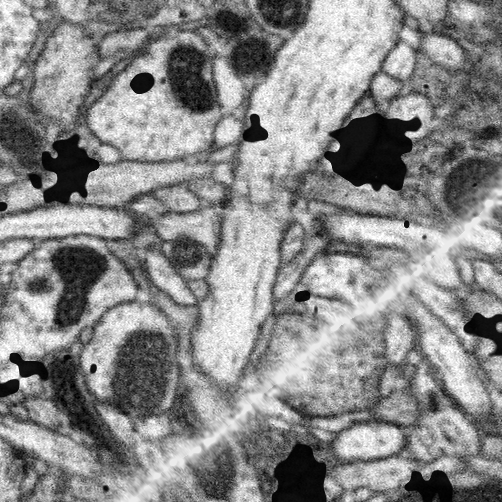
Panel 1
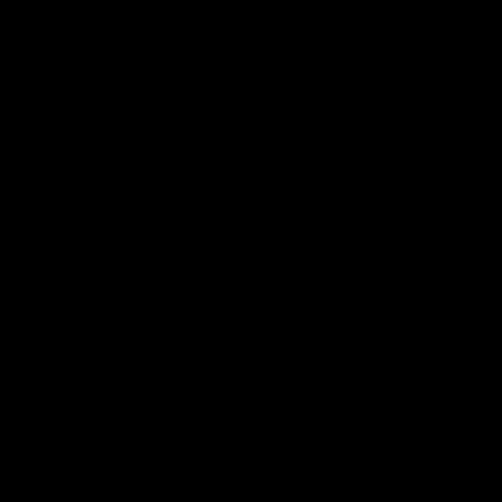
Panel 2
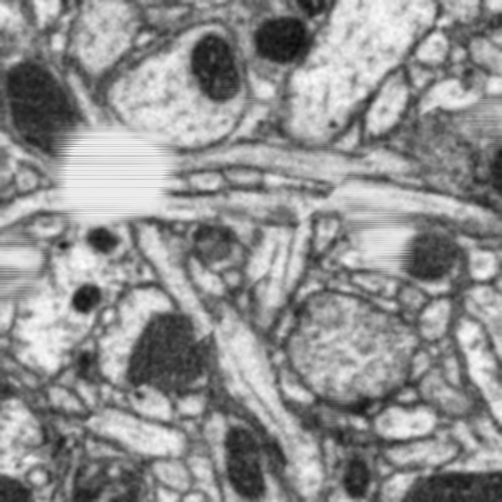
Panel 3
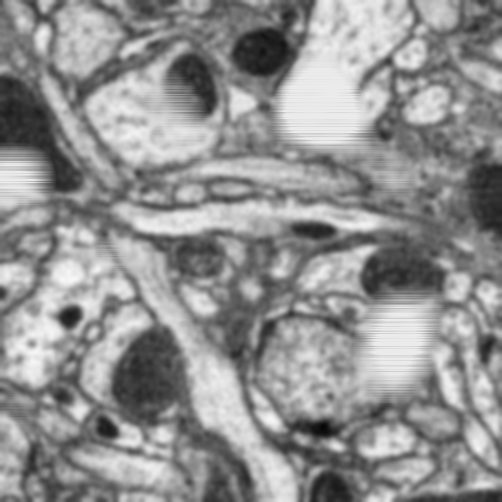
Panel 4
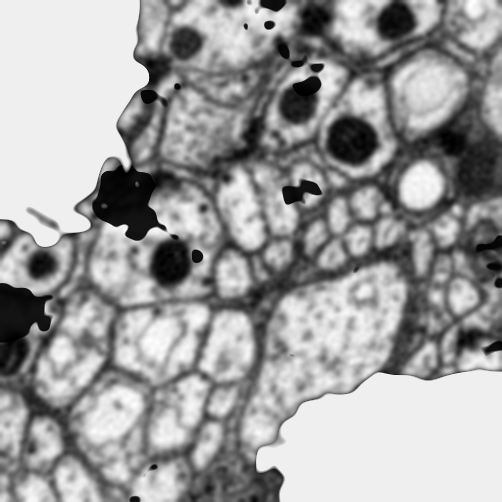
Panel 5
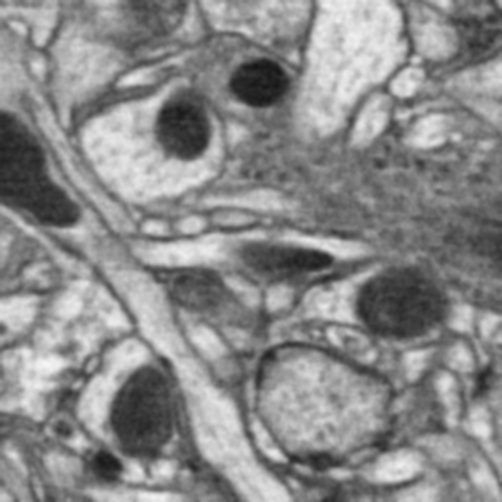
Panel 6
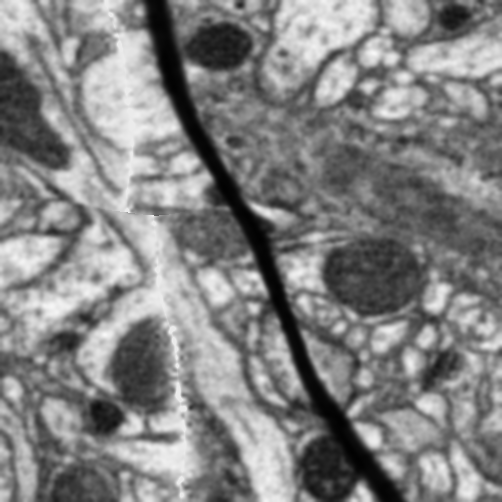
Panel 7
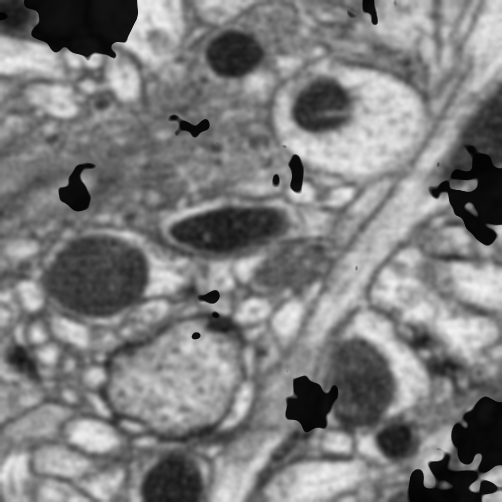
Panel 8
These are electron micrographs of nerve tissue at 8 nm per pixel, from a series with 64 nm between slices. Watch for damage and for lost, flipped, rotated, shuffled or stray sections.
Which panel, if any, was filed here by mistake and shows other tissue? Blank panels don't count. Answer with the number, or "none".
5

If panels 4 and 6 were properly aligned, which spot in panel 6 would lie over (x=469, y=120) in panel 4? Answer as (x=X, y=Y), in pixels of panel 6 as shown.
(x=465, y=147)

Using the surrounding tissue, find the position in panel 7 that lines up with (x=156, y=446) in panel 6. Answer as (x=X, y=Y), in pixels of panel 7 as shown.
(x=158, y=395)

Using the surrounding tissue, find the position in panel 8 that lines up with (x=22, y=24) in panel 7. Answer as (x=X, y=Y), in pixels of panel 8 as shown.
(x=480, y=53)

